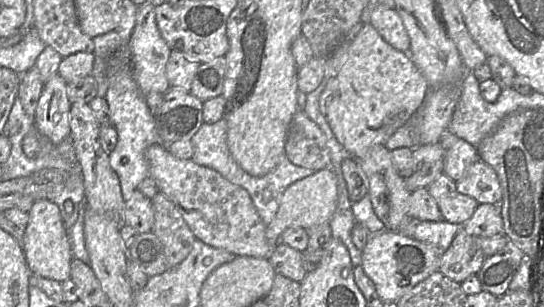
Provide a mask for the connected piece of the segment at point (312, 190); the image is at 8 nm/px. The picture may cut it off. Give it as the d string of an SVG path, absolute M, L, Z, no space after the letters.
M322 169L299 179L283 192L275 217L266 225L266 238L270 244L276 245L281 233L288 227L299 226L308 229L316 225L330 223L336 205L337 178L333 171Z

